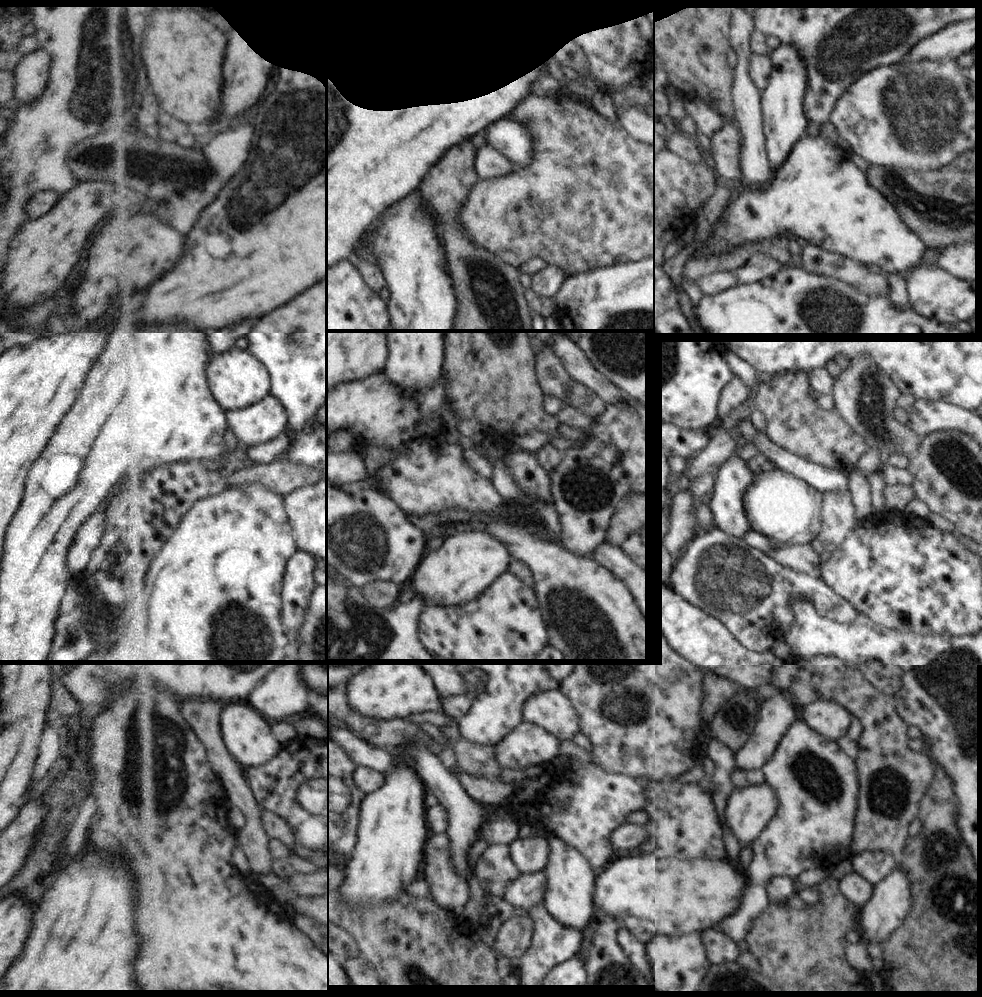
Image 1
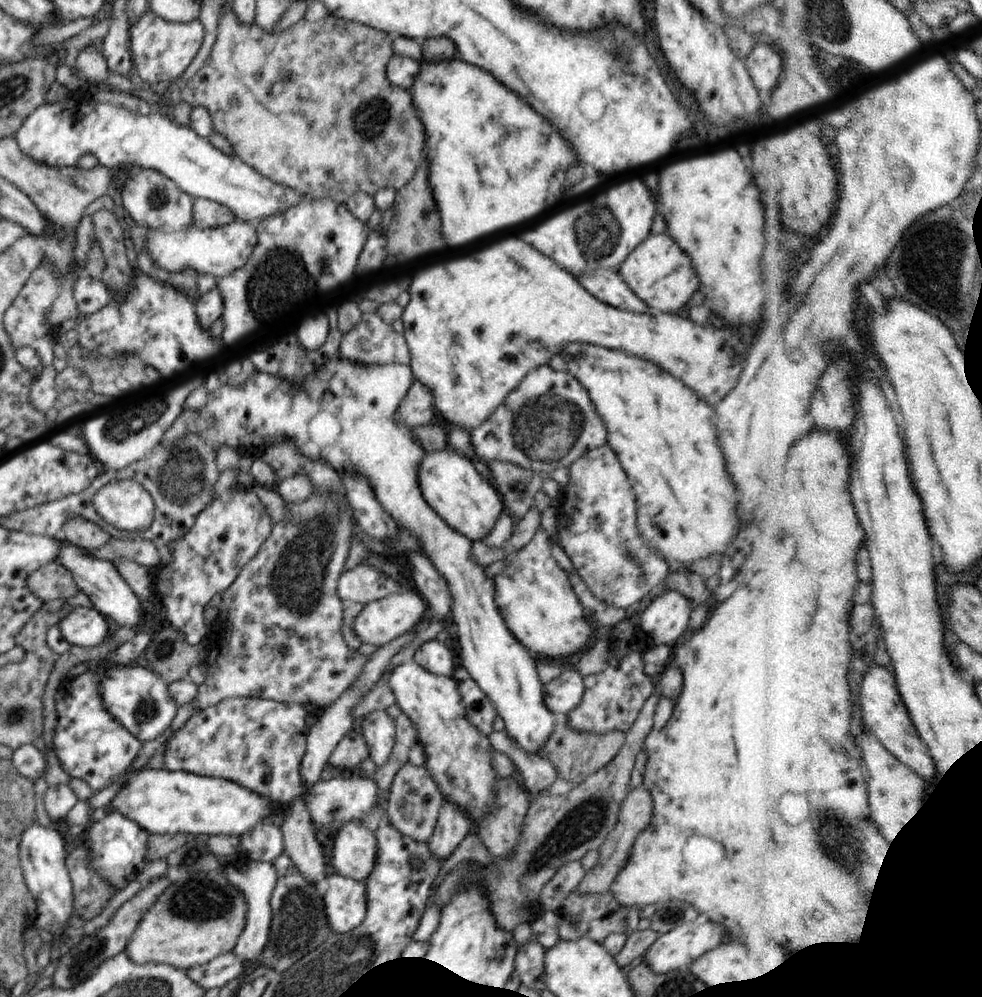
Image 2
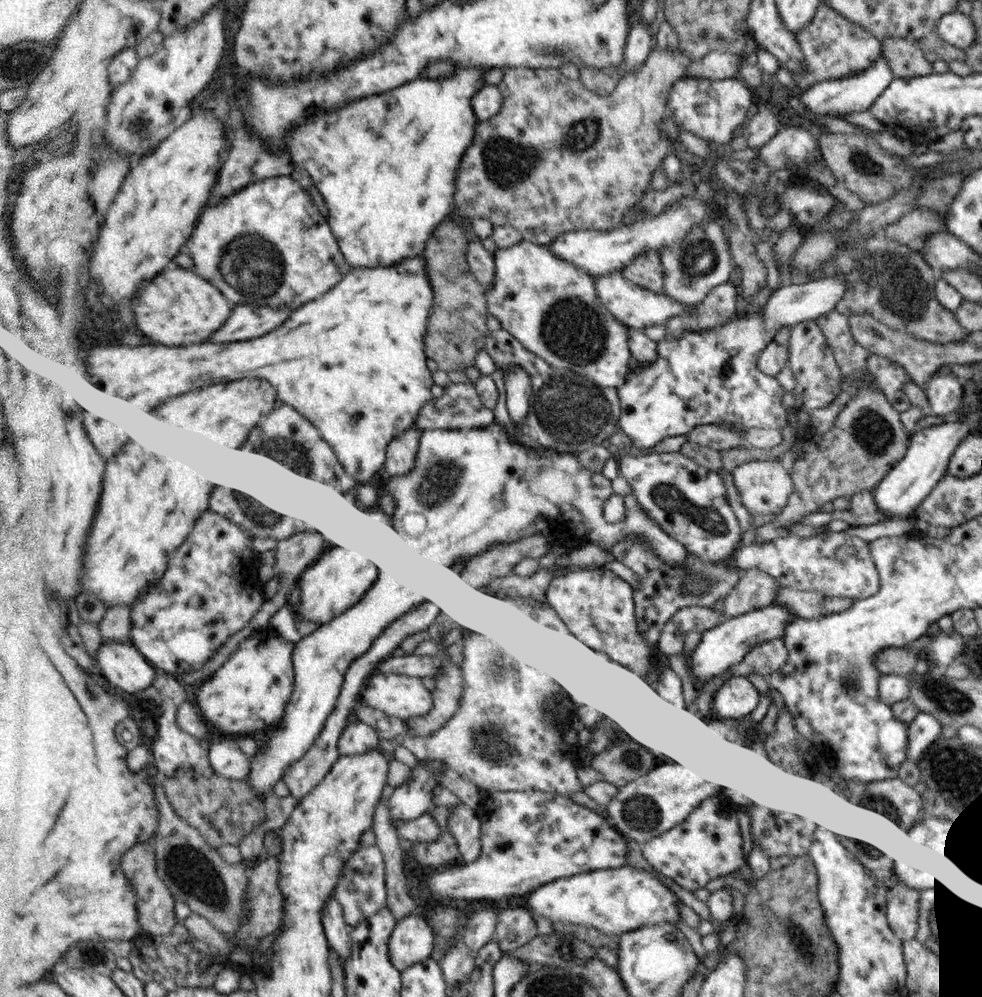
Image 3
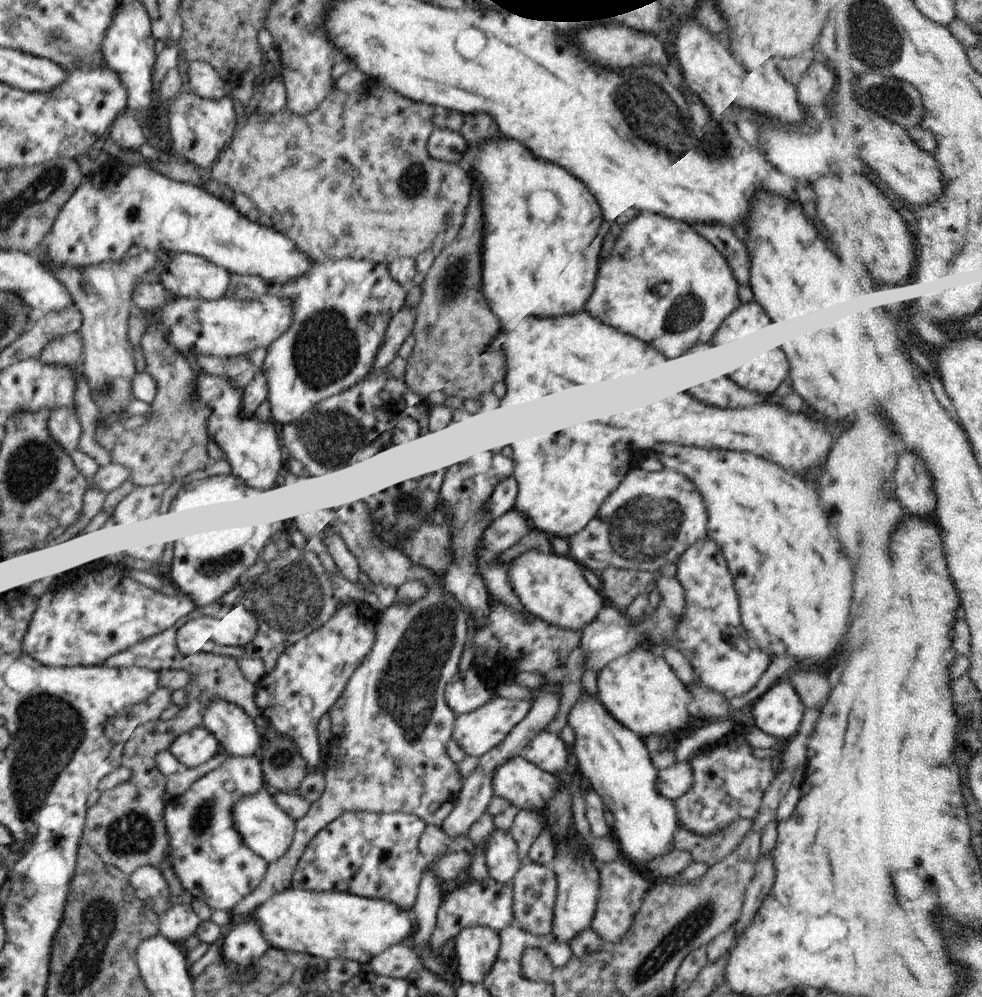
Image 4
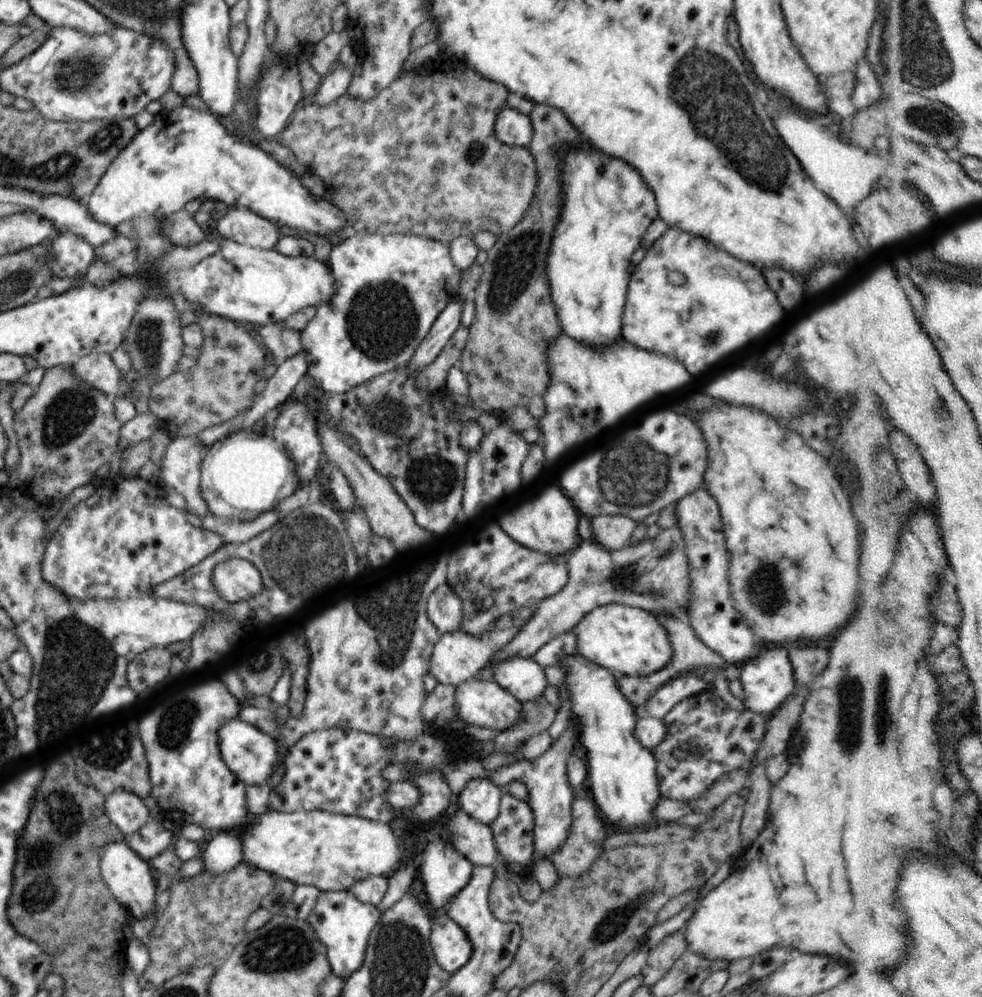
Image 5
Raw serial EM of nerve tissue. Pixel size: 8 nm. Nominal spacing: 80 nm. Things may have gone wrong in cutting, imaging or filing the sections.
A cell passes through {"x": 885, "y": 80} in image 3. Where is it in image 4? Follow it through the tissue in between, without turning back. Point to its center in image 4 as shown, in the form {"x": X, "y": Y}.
{"x": 32, "y": 73}

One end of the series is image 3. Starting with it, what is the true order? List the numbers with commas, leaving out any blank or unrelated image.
3, 2, 4, 5, 1

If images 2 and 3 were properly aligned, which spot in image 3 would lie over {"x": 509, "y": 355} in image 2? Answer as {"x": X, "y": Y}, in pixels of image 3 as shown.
{"x": 326, "y": 402}

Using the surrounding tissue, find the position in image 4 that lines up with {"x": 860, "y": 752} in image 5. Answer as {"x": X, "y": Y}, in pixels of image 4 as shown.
{"x": 874, "y": 784}

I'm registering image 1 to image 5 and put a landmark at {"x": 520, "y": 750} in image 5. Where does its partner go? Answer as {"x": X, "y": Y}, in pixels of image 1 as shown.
{"x": 491, "y": 797}

